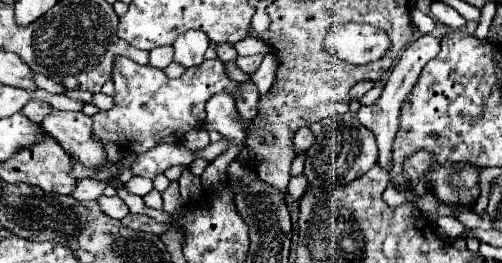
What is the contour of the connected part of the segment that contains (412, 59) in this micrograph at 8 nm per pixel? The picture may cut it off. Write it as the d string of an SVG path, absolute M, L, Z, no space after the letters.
M425 35L425 37L419 37L417 41L413 41L405 51L403 51L403 57L397 61L397 65L393 67L391 75L389 75L389 81L383 89L383 95L379 97L379 101L375 101L373 105L367 105L367 107L361 107L357 111L357 115L349 113L347 117L351 119L357 119L361 125L365 125L367 129L371 129L375 133L375 139L377 139L377 147L379 147L379 167L389 171L391 169L391 149L393 149L393 141L395 141L395 133L399 131L399 113L401 113L401 107L403 107L403 101L407 97L407 93L411 93L415 81L419 79L419 73L423 71L423 67L427 65L427 61L431 61L435 55L439 53L439 39L431 37L431 35Z

